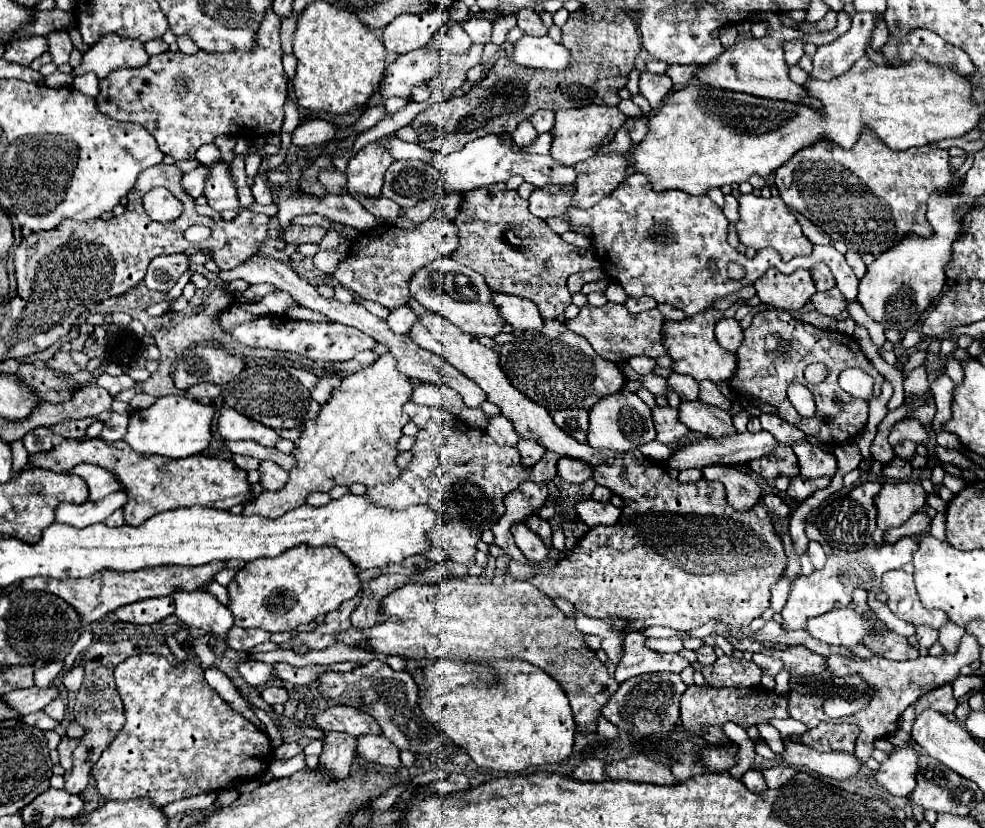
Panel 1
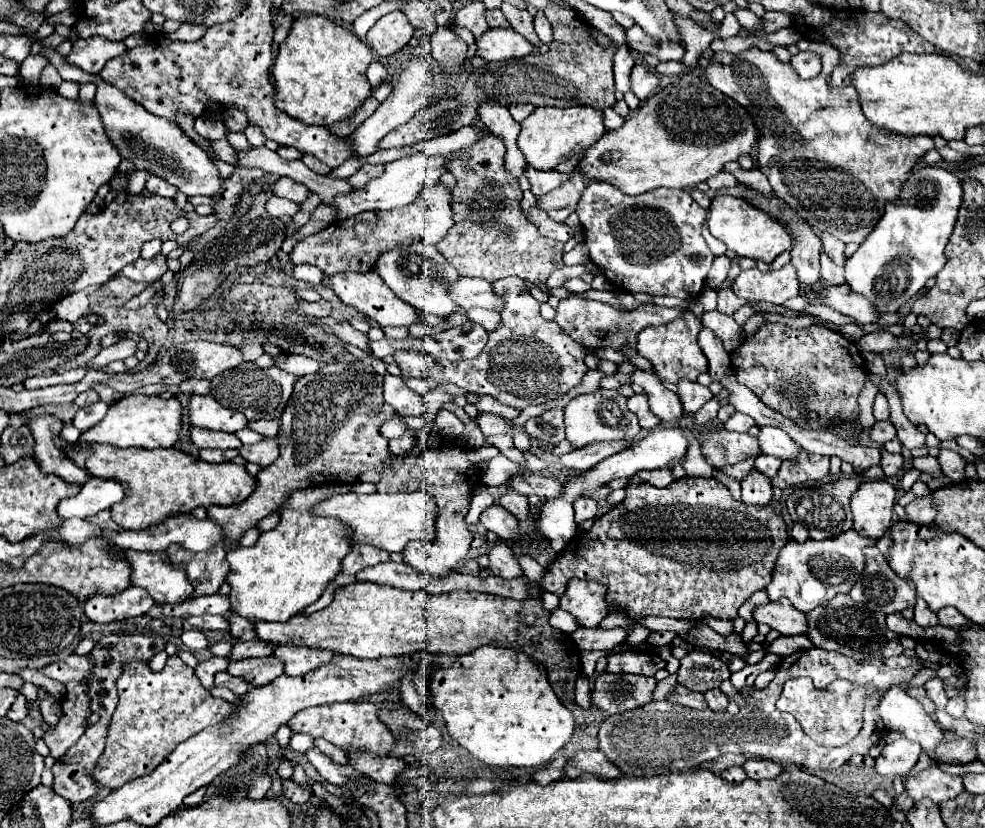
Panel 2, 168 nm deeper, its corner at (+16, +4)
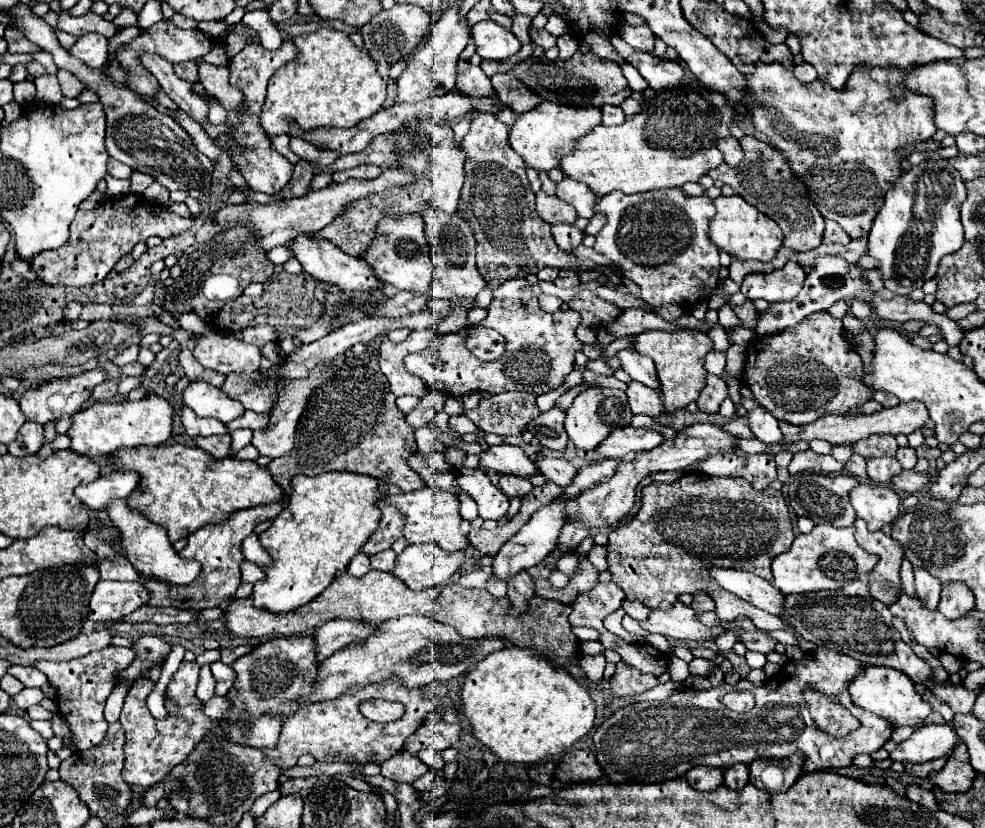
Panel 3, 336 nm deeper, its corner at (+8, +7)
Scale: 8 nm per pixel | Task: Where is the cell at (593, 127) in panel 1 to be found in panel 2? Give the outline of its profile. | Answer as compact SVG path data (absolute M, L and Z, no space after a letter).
M586 105L568 107L568 109L536 107L536 111L528 115L520 125L522 129L516 143L522 155L526 157L528 165L540 171L554 169L558 163L570 159L572 155L582 153L586 147L596 143L606 133L606 127L602 123L602 111Z

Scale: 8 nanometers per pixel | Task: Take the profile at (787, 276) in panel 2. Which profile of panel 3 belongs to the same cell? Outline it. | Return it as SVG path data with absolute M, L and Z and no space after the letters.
M786 262L784 268L770 274L752 272L744 278L740 292L750 300L768 300L768 302L786 302L792 300L806 280L806 272L796 262Z

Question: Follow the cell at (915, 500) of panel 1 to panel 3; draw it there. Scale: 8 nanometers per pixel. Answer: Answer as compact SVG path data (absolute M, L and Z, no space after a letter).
M858 484L850 492L850 504L872 532L890 524L900 512L900 496L886 484Z

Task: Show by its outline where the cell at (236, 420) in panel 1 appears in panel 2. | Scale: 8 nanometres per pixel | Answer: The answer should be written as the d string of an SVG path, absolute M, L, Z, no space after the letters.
M190 395L188 415L192 425L226 433L236 433L248 423L248 419L244 419L240 411L220 407L220 403L216 403L212 395Z

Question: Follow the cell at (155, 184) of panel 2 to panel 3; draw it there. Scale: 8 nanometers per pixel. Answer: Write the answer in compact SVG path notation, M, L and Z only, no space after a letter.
M132 172L130 182L132 182L132 188L134 188L134 194L142 194L154 182L154 178L148 176L148 174L142 174L142 172Z

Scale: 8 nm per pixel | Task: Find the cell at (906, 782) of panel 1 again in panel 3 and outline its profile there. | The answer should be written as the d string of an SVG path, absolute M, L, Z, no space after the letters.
M928 724L924 728L918 728L908 740L900 742L890 754L890 760L922 764L934 758L950 756L956 744L958 744L958 736L952 726Z

